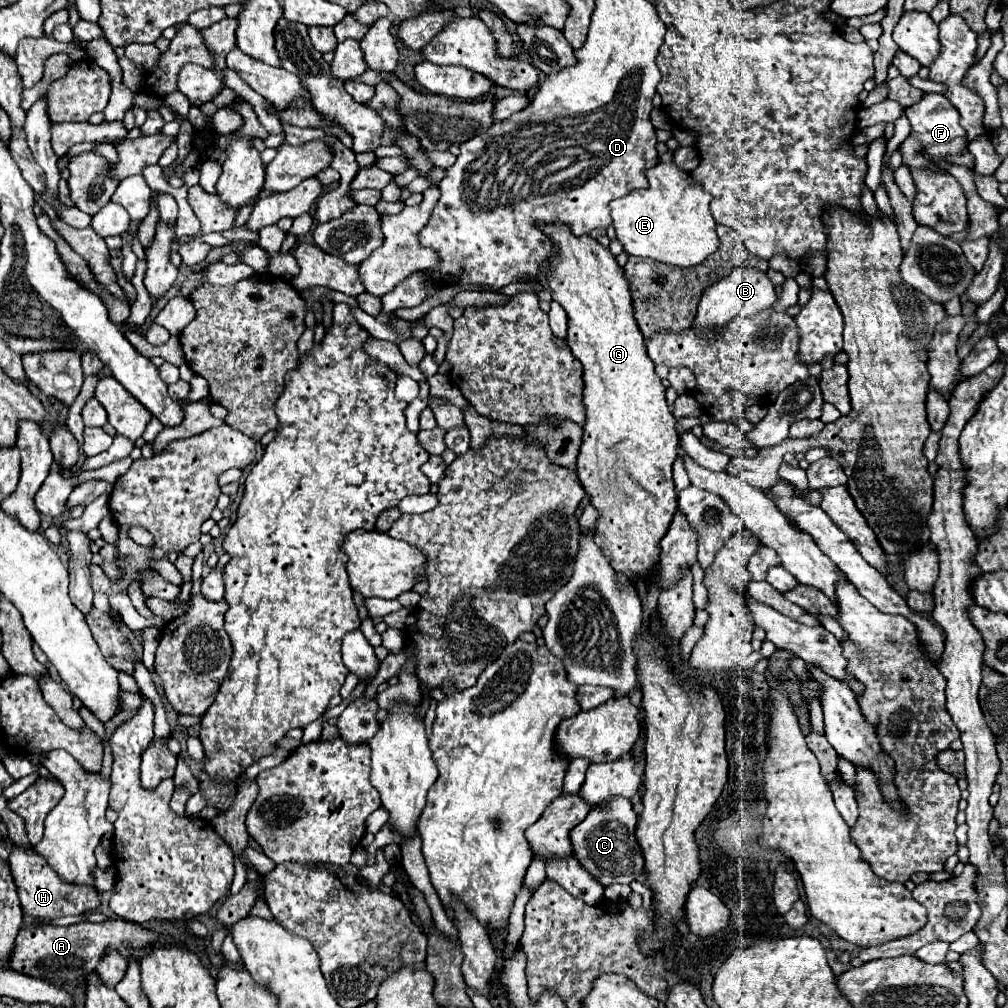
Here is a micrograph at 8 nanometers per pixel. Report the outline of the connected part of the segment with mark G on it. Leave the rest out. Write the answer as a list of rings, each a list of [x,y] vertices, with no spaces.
[[[549,224],[545,228],[545,234],[553,240],[555,248],[557,248],[557,256],[553,260],[553,266],[549,270],[549,278],[547,278],[547,290],[551,292],[553,300],[557,300],[567,316],[569,316],[569,332],[567,332],[567,344],[573,352],[573,356],[583,364],[583,406],[587,412],[585,418],[585,426],[583,426],[583,442],[579,448],[579,456],[577,456],[577,474],[579,480],[589,496],[589,502],[595,506],[595,510],[599,512],[599,522],[597,522],[597,530],[595,530],[595,544],[603,550],[605,558],[611,562],[611,566],[617,572],[623,572],[631,578],[631,582],[635,584],[639,578],[645,578],[649,574],[649,570],[659,562],[659,540],[665,536],[673,514],[677,512],[677,492],[675,492],[675,484],[673,484],[673,462],[679,456],[679,434],[677,434],[677,426],[675,426],[675,418],[669,410],[669,404],[665,402],[665,388],[661,384],[661,378],[655,374],[655,364],[649,358],[649,354],[645,352],[645,342],[643,342],[643,334],[633,318],[633,306],[631,306],[631,294],[629,294],[629,282],[623,276],[623,268],[619,268],[615,256],[603,248],[597,240],[593,240],[591,236],[573,236],[569,232],[567,226],[561,224]]]

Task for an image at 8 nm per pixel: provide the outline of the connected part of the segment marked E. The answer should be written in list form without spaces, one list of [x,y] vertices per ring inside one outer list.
[[[659,162],[645,170],[645,178],[649,182],[647,188],[633,190],[609,204],[617,240],[627,254],[639,258],[651,258],[673,266],[701,264],[719,248],[719,236],[715,232],[717,222],[709,210],[711,194],[673,162]]]

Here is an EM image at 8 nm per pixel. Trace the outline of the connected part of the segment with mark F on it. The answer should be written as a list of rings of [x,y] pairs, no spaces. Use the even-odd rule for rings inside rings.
[[[925,94],[921,102],[905,108],[905,114],[911,124],[911,134],[901,142],[899,154],[903,164],[911,172],[921,168],[933,168],[933,172],[943,172],[935,162],[931,162],[933,158],[947,160],[949,156],[961,156],[967,150],[969,140],[965,140],[965,130],[961,128],[961,116],[953,108],[953,104],[945,100],[943,94]]]

